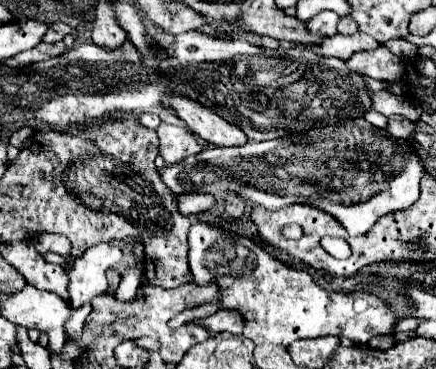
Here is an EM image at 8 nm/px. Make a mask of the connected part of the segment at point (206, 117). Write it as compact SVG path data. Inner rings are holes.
M169 94L167 102L189 126L189 130L193 130L199 138L207 140L213 146L241 146L247 142L243 130L217 116L213 110L207 110L199 102L181 94Z

